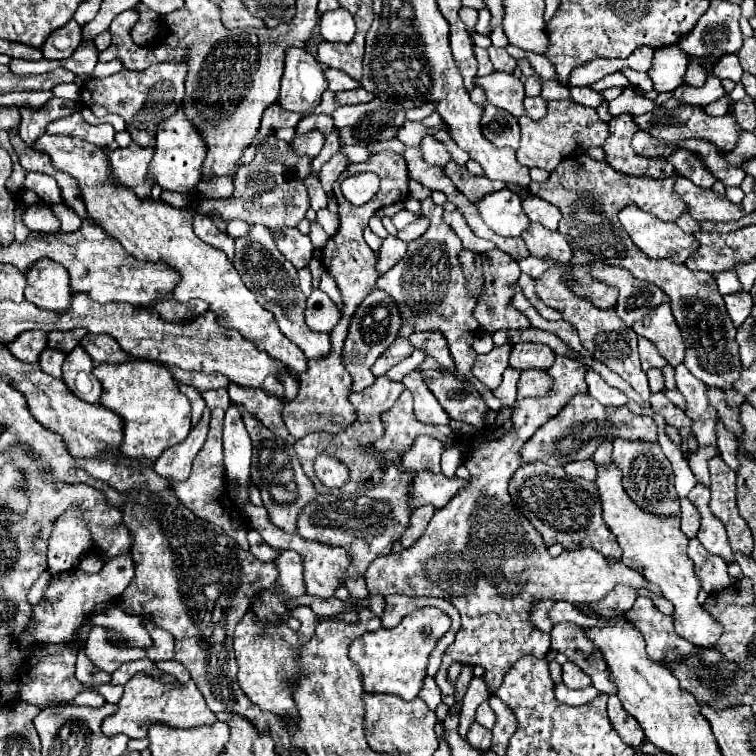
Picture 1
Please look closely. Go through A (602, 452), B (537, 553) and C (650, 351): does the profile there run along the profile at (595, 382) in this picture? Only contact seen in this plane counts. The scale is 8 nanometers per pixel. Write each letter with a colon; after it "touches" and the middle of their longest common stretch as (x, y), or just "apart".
A: apart
B: touches (585, 381)
C: apart

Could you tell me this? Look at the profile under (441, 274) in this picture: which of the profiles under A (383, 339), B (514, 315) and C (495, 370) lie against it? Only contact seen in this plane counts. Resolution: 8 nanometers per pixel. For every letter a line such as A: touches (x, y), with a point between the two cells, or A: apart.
A: touches (394, 303)
B: touches (473, 315)
C: touches (476, 377)

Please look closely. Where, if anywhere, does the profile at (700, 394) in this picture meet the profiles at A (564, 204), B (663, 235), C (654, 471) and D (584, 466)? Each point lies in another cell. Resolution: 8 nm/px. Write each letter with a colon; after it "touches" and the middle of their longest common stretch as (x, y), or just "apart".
A: touches (695, 375)
B: apart
C: apart
D: apart

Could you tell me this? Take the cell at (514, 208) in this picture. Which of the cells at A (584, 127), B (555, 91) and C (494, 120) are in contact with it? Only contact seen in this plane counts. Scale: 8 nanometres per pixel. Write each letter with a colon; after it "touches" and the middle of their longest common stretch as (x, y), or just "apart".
A: apart
B: apart
C: apart

